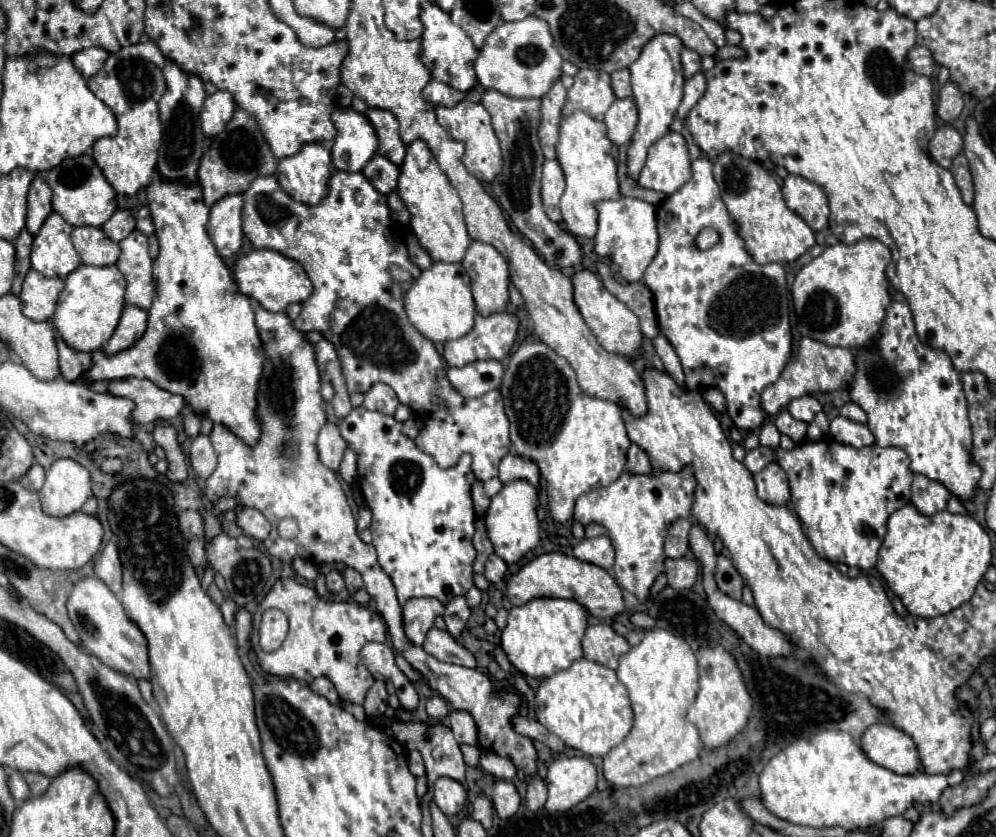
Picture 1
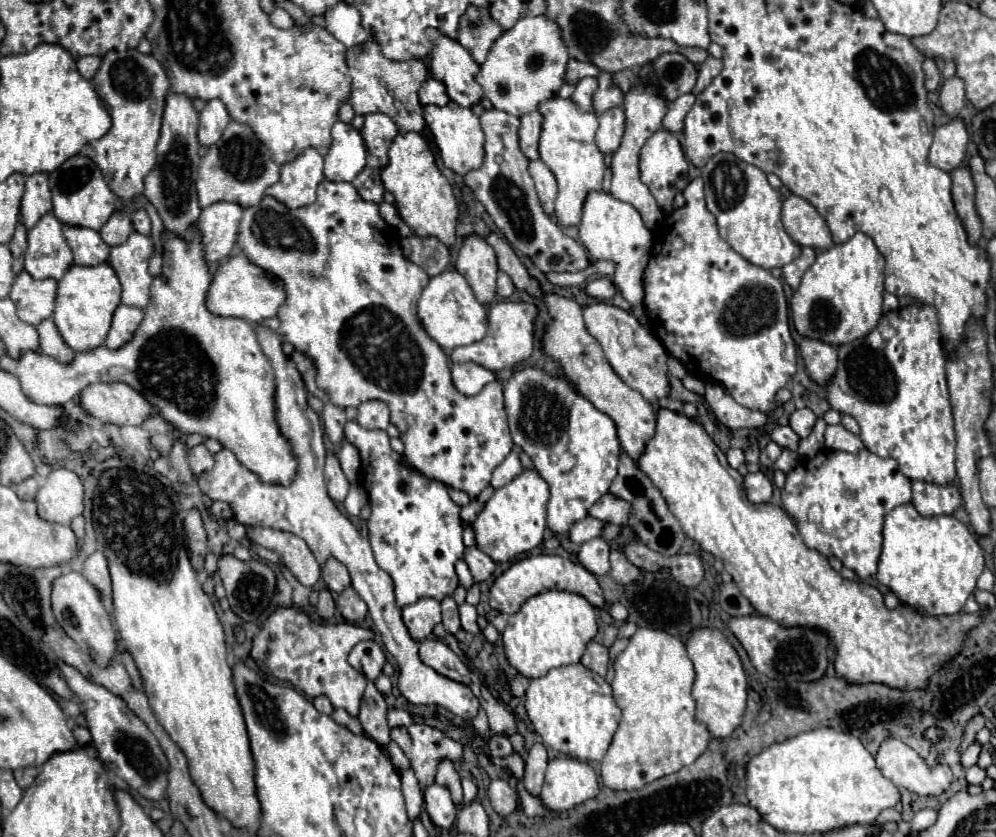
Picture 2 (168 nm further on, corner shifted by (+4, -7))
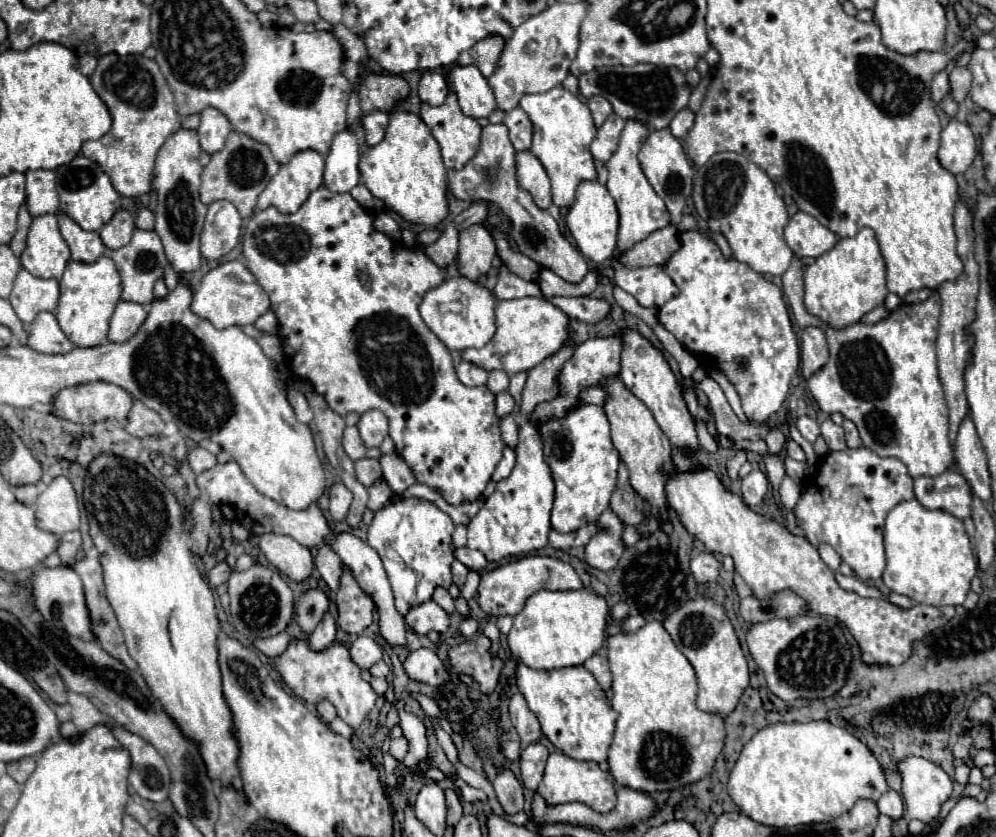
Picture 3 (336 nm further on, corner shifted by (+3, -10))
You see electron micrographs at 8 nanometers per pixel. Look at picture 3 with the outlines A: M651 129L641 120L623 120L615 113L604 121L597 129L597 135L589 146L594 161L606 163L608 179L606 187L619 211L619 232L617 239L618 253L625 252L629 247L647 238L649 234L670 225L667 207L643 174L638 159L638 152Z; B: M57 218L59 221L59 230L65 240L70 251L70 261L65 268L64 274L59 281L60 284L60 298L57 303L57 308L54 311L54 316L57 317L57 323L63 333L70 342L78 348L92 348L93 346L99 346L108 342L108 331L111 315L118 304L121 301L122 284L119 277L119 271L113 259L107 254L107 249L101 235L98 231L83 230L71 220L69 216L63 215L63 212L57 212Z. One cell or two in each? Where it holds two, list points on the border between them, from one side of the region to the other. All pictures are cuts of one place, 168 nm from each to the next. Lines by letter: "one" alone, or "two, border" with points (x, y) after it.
A: two, border (626, 121), (620, 132), (617, 146), (606, 162)
B: two, border (106, 254), (101, 255), (91, 263), (70, 260)

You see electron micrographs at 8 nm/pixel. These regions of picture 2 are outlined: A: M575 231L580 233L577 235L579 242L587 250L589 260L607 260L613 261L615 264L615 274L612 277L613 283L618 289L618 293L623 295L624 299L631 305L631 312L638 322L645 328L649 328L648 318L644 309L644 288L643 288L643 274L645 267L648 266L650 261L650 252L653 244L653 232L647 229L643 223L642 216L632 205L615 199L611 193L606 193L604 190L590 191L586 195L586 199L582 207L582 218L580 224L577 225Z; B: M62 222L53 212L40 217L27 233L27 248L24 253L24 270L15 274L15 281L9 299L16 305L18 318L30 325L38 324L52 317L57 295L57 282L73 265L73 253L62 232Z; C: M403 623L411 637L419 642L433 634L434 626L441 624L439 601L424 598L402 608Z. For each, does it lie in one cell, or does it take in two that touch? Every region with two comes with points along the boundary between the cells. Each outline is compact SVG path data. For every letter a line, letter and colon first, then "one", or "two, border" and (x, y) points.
A: one
B: two, border (24, 270), (35, 278), (50, 277), (57, 281)
C: one

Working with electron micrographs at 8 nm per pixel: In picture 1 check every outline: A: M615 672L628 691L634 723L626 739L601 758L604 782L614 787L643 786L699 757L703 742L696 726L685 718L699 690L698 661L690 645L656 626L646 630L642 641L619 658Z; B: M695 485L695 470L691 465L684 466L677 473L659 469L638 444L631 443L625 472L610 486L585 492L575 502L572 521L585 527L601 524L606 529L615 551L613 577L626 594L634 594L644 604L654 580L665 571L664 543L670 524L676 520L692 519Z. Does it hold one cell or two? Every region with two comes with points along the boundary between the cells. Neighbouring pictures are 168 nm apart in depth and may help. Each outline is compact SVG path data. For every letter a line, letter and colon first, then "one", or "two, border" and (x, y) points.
A: one
B: two, border (654, 466), (648, 472), (643, 473), (625, 471)

